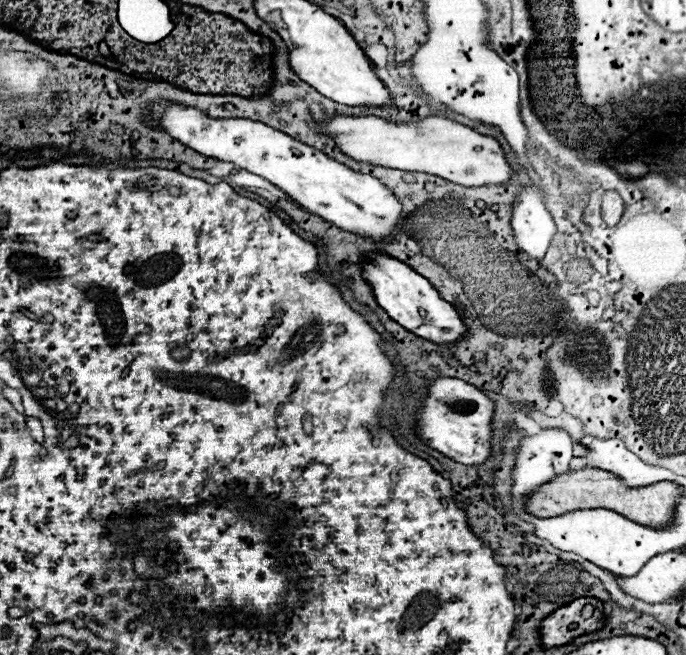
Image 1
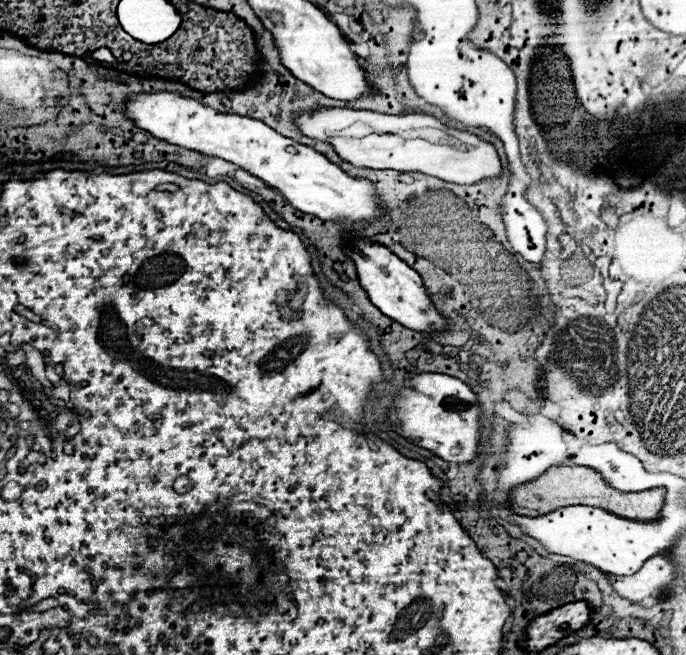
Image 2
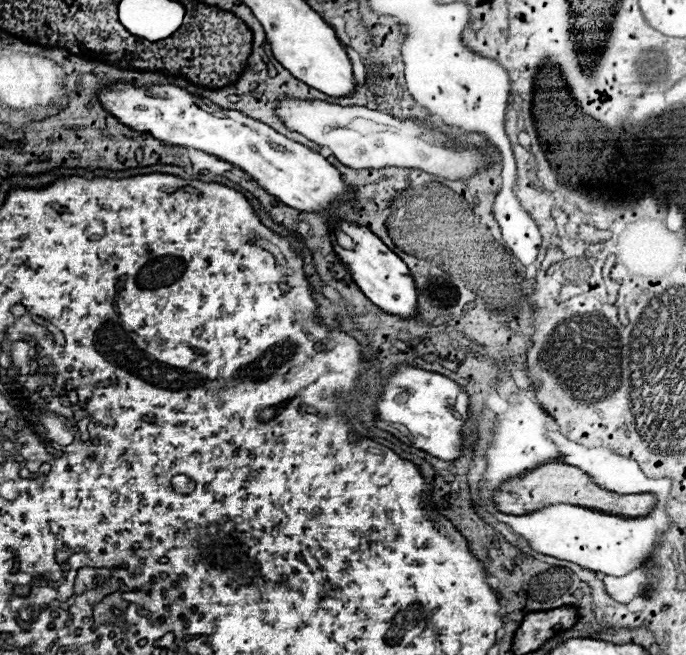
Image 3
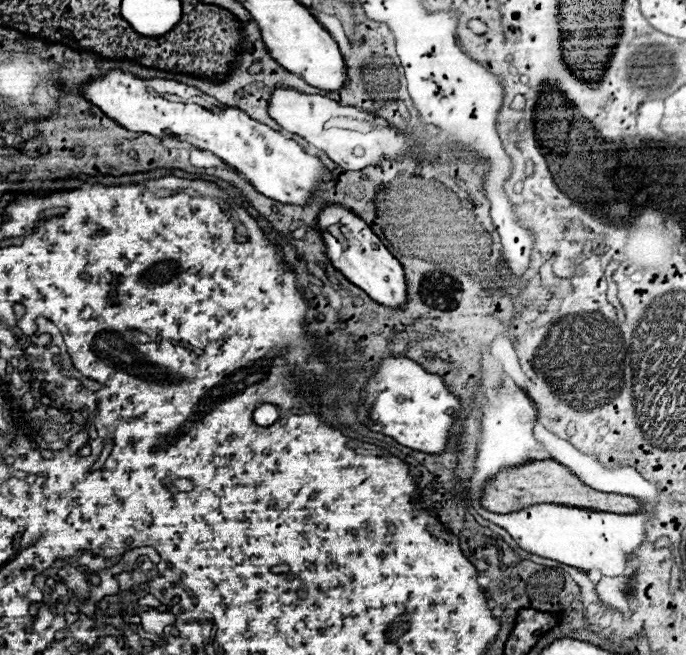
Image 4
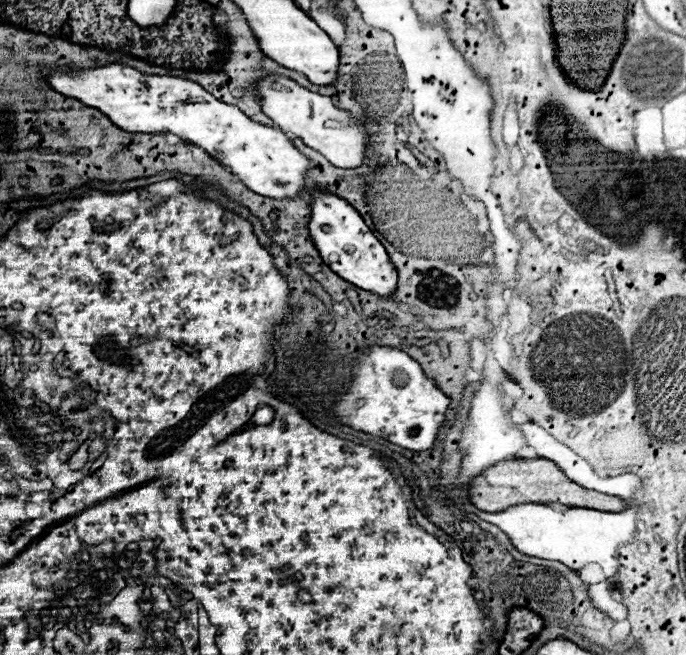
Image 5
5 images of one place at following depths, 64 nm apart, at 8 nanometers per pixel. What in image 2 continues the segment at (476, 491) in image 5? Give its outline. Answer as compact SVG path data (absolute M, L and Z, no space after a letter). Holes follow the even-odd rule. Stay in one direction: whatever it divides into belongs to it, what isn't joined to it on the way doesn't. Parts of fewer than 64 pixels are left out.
M562 466L562 468L554 468L554 472L546 472L542 480L532 480L530 484L522 484L522 488L516 488L510 494L510 502L512 502L512 510L522 516L544 516L566 506L594 506L594 508L604 508L624 518L654 522L660 518L664 496L666 496L664 488L650 488L644 492L620 492L612 488L602 478L602 474L592 468Z

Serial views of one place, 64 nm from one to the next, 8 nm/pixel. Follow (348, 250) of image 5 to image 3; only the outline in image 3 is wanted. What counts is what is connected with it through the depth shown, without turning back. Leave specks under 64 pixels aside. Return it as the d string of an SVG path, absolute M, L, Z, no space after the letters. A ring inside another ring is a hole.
M342 222L344 234L348 234L354 240L354 250L344 250L334 242L334 250L338 252L340 260L350 268L354 282L360 286L360 290L384 312L404 318L404 320L414 320L418 318L418 292L416 292L416 282L408 266L378 238L374 236L368 228L360 228L356 224Z

